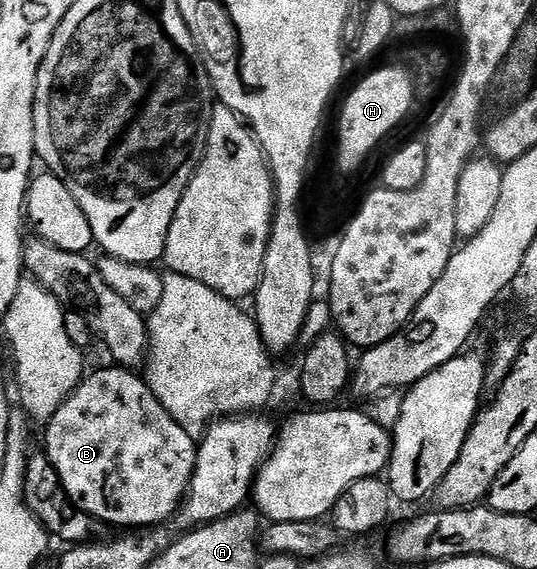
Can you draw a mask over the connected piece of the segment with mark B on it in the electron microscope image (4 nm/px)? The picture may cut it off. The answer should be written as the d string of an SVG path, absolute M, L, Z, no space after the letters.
M127 367L110 368L99 369L96 373L88 372L80 380L74 392L63 402L63 405L57 407L44 428L47 429L43 433L43 445L47 448L44 449L45 456L51 460L51 466L57 471L59 486L63 488L64 494L79 512L96 517L101 523L107 524L108 521L111 525L151 525L154 521L161 520L175 504L175 508L180 504L181 498L184 496L191 480L191 472L195 470L197 441L196 438L191 438L194 436L185 427L181 427L175 422L173 415L169 415L169 411L165 411L165 407L161 407L157 395L153 395L153 391L148 387L146 380L140 374L138 377L135 371Z

